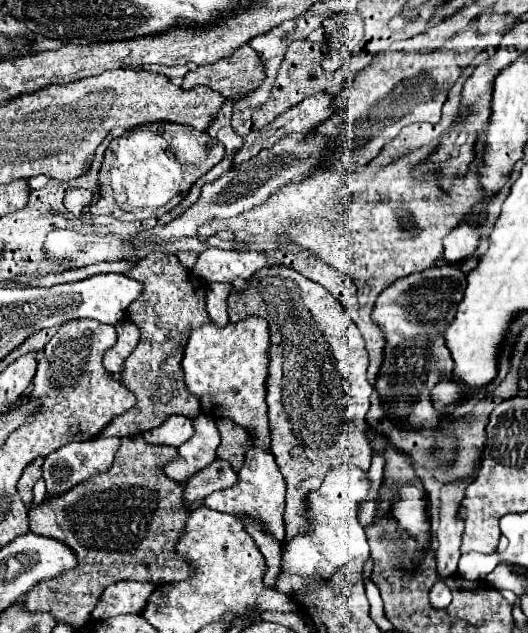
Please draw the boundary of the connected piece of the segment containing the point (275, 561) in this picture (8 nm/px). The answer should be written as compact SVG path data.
M239 517L247 529L249 535L253 535L253 539L257 541L259 545L259 551L263 553L265 557L265 577L263 577L263 585L265 587L275 587L275 581L277 581L277 575L281 575L281 543L279 541L273 541L273 537L265 535L265 531L261 531L261 527L257 527L257 523L253 521L247 521L243 517Z

